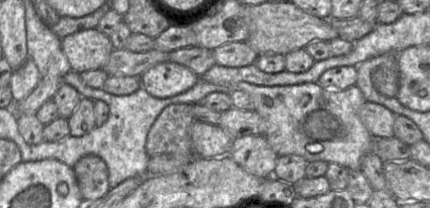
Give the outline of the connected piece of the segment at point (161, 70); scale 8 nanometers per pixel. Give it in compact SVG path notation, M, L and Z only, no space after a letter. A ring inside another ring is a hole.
M171 61L157 63L140 76L141 86L160 99L187 91L199 78L190 68Z

